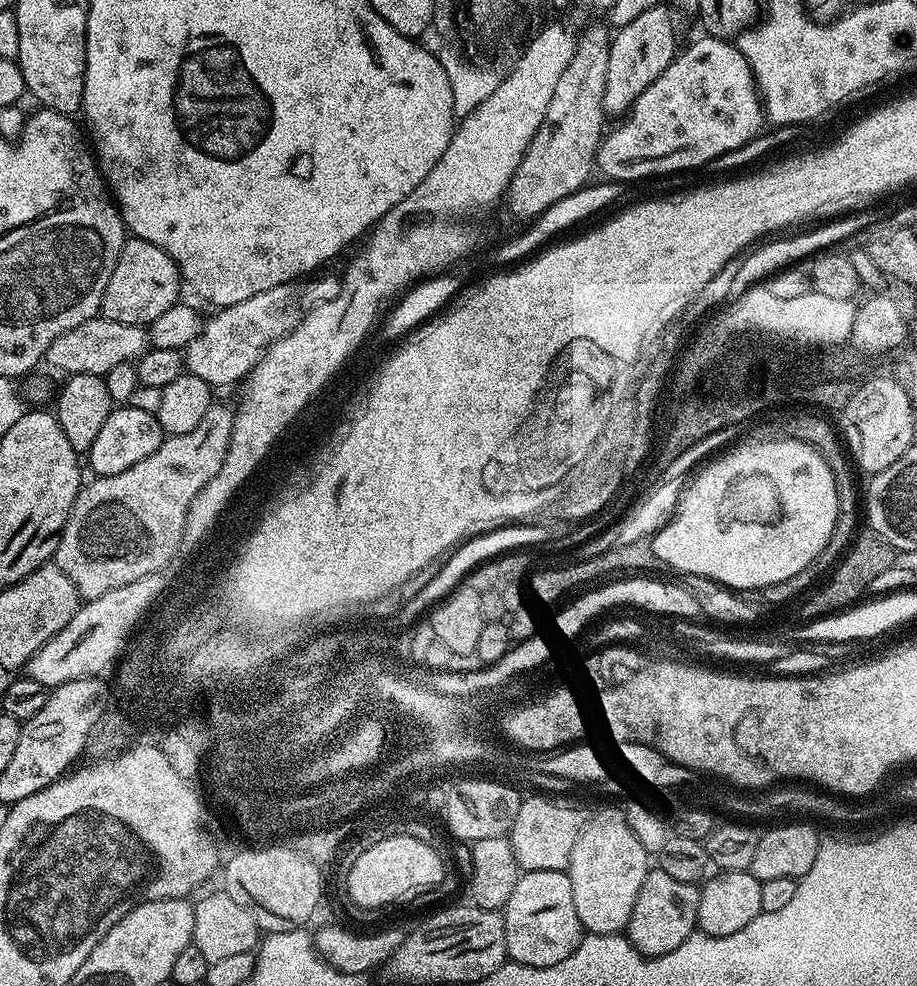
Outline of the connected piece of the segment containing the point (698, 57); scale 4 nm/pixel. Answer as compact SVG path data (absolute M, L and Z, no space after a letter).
M705 34L700 38L689 48L681 47L677 51L670 66L666 66L666 70L662 70L662 74L658 74L658 78L654 78L654 82L650 82L642 94L638 94L620 122L624 124L618 125L613 132L611 129L601 139L594 163L598 172L601 172L601 177L609 181L629 182L628 180L640 180L643 176L660 176L663 172L704 168L719 156L742 147L761 131L762 101L750 66L727 39Z

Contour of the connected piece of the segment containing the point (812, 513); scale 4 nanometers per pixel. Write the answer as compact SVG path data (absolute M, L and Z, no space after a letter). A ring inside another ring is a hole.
M791 438L775 439L776 440L760 440L757 444L737 443L735 446L732 446L737 446L737 448L729 447L727 451L724 452L729 451L725 456L717 455L715 457L717 460L714 461L713 464L710 464L711 462L705 463L703 467L699 469L701 472L693 478L692 485L690 485L685 492L682 492L682 495L679 497L671 519L664 527L658 529L654 535L654 541L656 541L657 544L656 556L664 562L666 567L673 568L676 572L685 572L688 578L703 576L710 581L715 581L716 584L726 589L759 590L798 574L799 571L807 568L819 558L824 548L828 546L830 538L836 529L836 519L838 518L838 510L840 509L836 479L828 463L825 462L822 458L822 454L818 450L814 450L814 446L810 446L801 440Z

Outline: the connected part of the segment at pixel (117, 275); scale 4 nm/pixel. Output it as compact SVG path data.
M128 238L118 254L118 262L114 262L114 274L110 274L110 282L106 282L100 310L107 320L147 326L154 322L154 318L158 318L158 314L178 303L181 299L180 288L180 268L170 254L154 246L154 242Z

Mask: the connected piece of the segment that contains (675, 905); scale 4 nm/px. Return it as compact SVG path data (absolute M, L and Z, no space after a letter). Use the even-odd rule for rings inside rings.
M659 870L649 871L642 882L642 890L638 890L638 898L634 898L634 910L626 929L628 943L650 957L678 950L678 946L682 946L682 942L697 931L699 901L700 888L696 884L677 882L675 878L670 878L670 874Z

